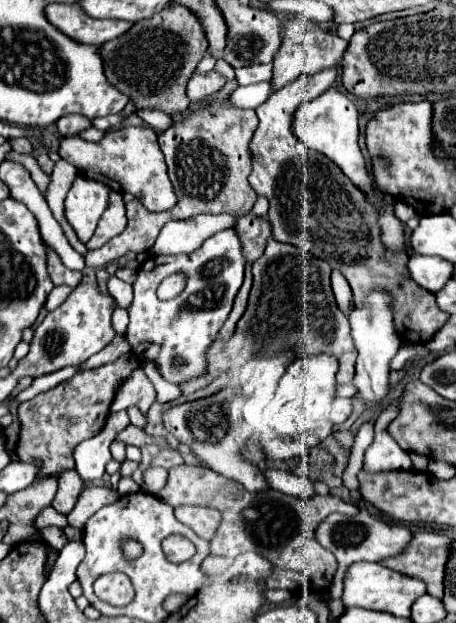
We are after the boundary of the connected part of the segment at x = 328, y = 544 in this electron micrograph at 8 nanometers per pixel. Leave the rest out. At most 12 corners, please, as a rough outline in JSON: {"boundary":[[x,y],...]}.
{"boundary":[[367,511],[331,513],[315,531],[339,567],[331,597],[343,593],[347,567],[403,553],[405,525]]}

